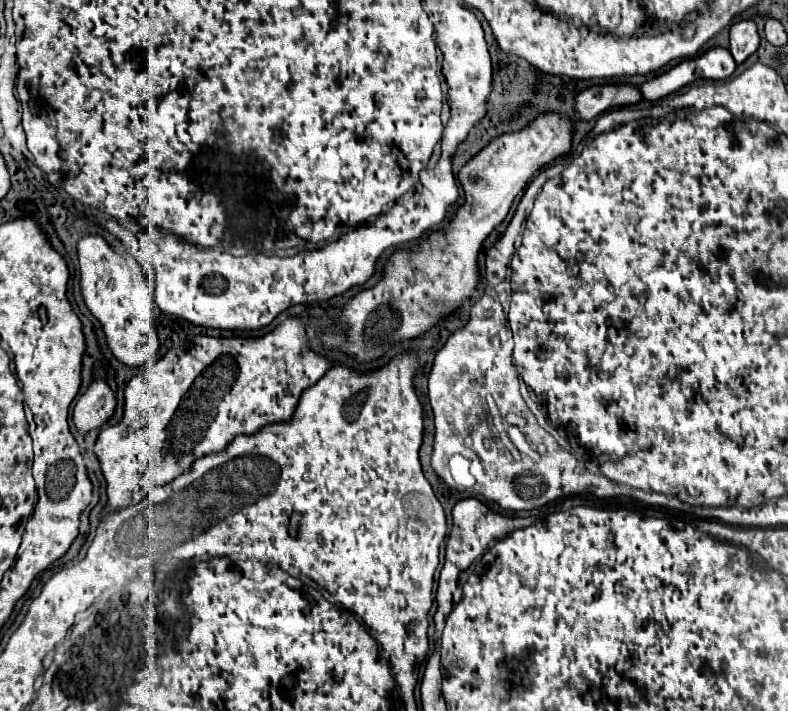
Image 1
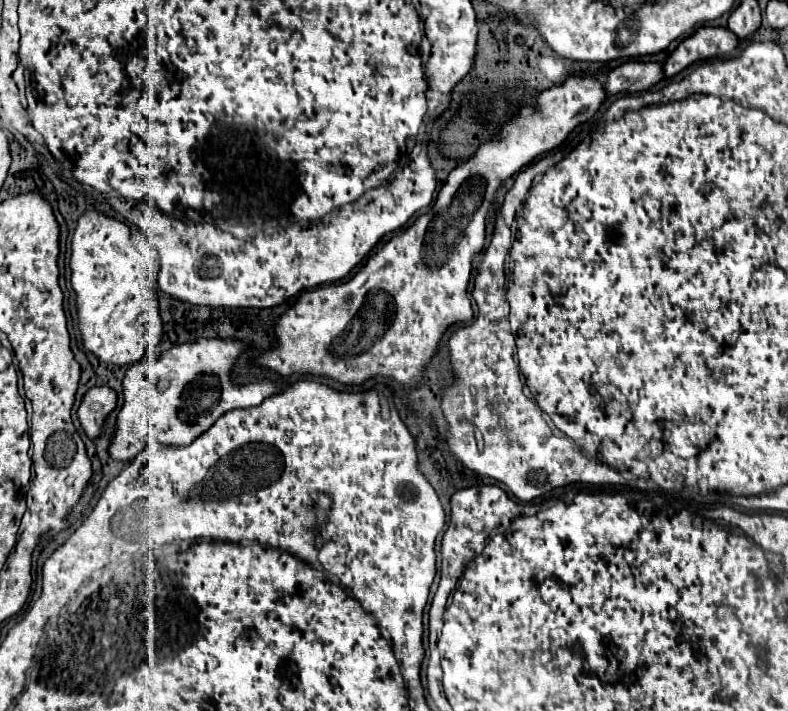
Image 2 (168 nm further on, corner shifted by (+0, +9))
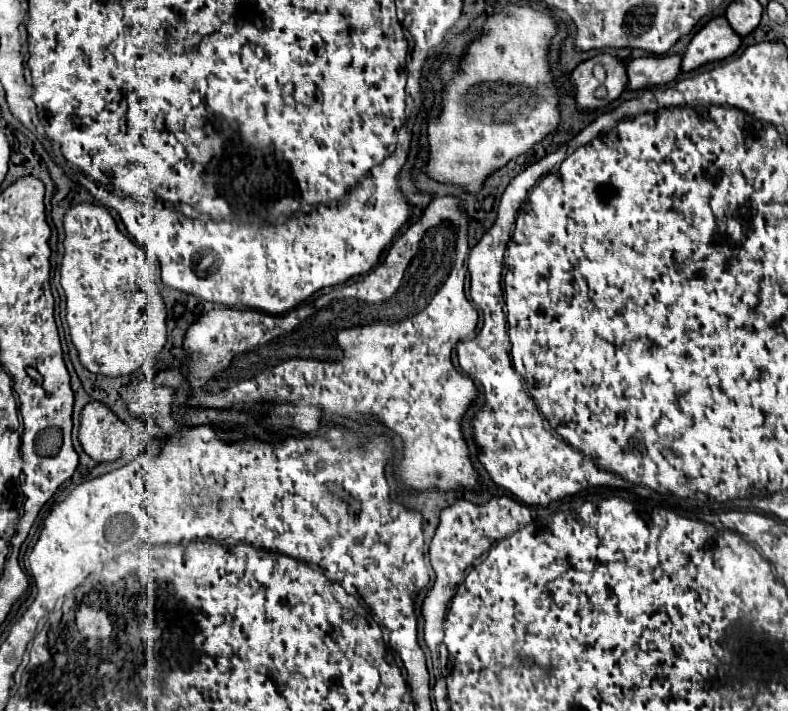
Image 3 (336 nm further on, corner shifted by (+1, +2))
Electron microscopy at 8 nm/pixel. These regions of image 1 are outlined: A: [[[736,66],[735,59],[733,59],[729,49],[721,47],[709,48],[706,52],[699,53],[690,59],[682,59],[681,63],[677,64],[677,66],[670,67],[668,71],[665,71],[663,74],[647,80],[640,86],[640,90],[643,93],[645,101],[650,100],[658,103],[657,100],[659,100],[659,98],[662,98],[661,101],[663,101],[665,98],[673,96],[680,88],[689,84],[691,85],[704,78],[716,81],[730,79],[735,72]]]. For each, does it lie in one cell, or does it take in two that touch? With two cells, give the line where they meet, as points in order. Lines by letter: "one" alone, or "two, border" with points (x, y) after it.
A: one

